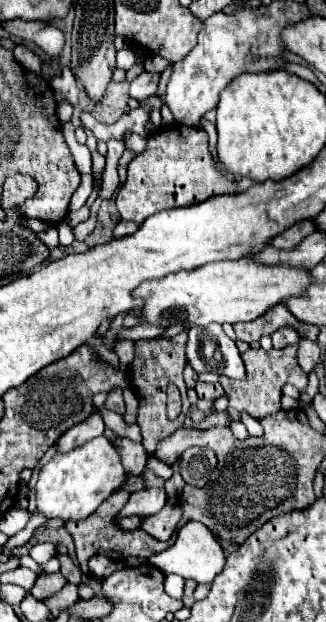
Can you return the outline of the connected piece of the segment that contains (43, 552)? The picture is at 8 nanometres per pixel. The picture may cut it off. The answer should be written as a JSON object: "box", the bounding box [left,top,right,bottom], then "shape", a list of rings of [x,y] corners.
{"box":[30,543,56,565],"shape":[[[36,543],[36,545],[30,549],[30,557],[32,557],[38,565],[48,563],[54,555],[56,555],[56,547],[54,547],[52,543]]]}

